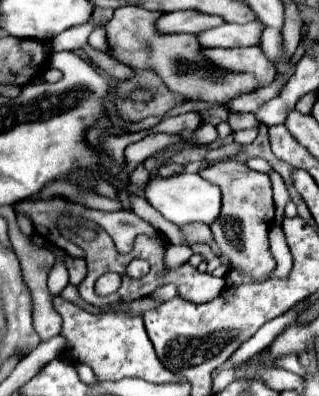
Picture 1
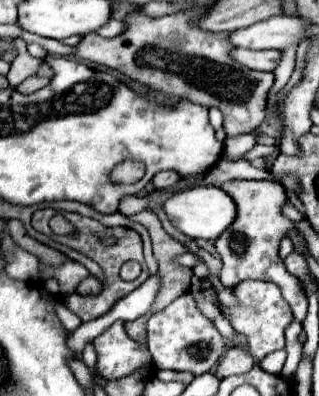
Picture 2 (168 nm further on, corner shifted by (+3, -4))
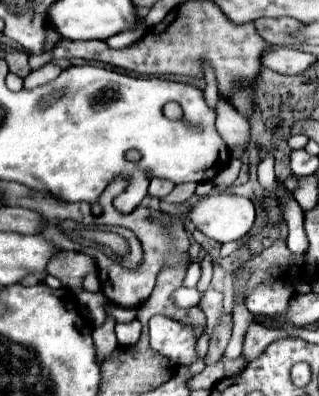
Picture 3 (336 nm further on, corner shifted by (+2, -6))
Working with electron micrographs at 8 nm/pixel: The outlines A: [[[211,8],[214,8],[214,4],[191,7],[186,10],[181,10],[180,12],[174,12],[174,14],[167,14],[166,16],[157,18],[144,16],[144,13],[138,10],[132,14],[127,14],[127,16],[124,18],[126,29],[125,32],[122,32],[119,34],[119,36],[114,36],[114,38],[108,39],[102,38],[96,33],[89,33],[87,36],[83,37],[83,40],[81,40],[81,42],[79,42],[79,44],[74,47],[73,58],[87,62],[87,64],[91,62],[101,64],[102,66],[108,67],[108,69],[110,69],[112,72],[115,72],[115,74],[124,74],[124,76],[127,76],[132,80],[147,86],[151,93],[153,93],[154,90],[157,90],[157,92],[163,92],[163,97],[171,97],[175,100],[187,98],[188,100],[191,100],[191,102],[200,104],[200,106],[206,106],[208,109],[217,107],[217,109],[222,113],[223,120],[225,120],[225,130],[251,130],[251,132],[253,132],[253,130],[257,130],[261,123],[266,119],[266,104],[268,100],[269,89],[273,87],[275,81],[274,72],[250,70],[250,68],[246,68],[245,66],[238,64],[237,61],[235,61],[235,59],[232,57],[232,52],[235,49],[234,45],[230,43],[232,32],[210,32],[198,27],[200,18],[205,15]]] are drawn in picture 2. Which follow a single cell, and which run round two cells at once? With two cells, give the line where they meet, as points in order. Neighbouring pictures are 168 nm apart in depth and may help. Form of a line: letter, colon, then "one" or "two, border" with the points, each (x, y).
A: one

